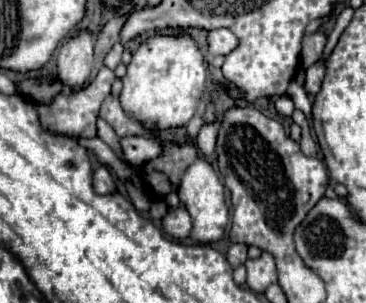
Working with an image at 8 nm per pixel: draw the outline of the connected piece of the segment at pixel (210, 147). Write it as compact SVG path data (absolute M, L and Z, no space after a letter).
M212 122L212 124L204 124L198 132L198 138L196 138L196 144L200 148L200 152L204 156L210 156L214 150L216 150L216 134L218 134L218 124Z

